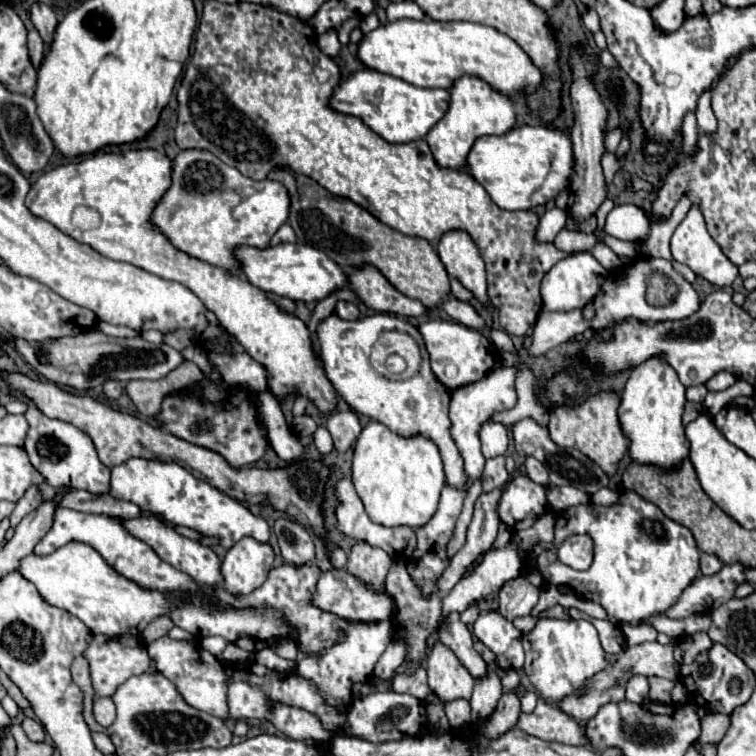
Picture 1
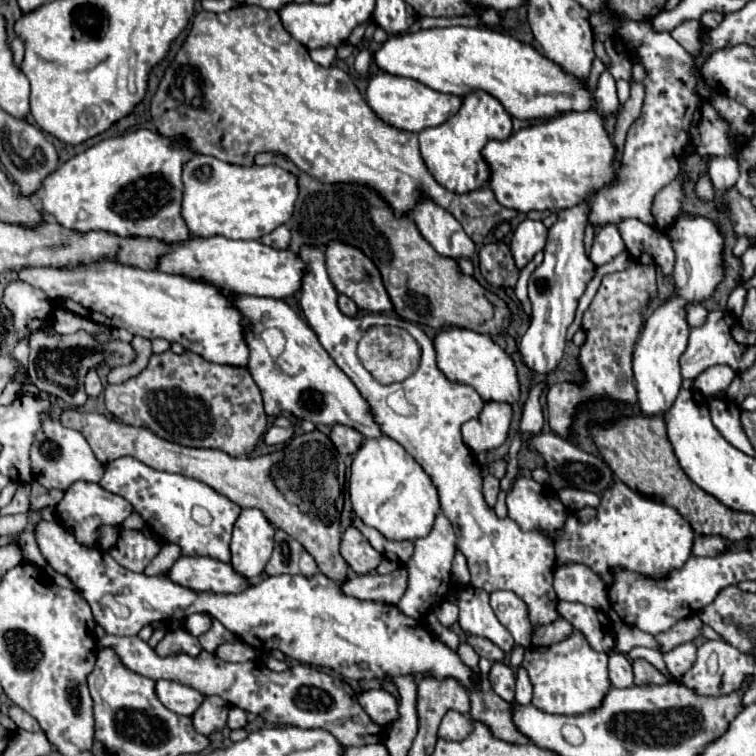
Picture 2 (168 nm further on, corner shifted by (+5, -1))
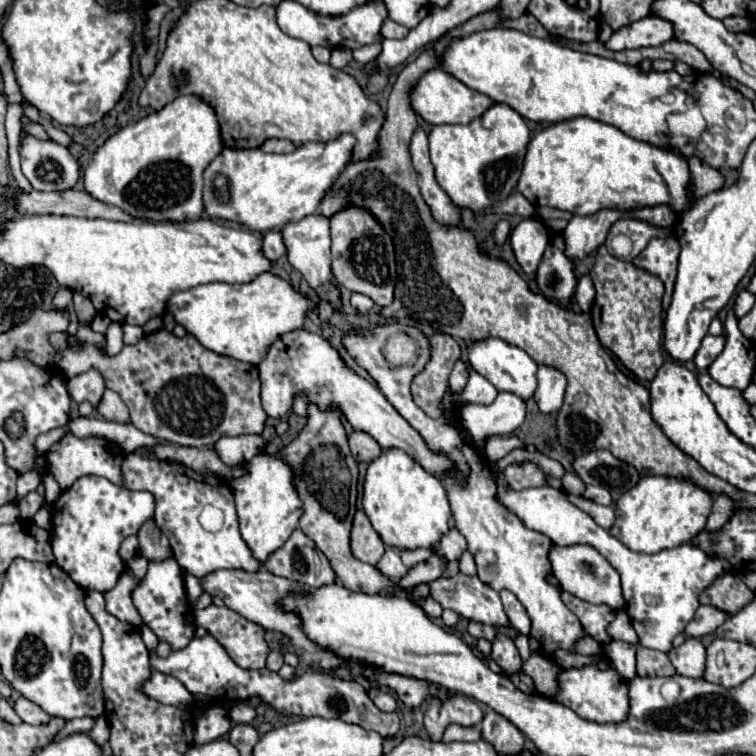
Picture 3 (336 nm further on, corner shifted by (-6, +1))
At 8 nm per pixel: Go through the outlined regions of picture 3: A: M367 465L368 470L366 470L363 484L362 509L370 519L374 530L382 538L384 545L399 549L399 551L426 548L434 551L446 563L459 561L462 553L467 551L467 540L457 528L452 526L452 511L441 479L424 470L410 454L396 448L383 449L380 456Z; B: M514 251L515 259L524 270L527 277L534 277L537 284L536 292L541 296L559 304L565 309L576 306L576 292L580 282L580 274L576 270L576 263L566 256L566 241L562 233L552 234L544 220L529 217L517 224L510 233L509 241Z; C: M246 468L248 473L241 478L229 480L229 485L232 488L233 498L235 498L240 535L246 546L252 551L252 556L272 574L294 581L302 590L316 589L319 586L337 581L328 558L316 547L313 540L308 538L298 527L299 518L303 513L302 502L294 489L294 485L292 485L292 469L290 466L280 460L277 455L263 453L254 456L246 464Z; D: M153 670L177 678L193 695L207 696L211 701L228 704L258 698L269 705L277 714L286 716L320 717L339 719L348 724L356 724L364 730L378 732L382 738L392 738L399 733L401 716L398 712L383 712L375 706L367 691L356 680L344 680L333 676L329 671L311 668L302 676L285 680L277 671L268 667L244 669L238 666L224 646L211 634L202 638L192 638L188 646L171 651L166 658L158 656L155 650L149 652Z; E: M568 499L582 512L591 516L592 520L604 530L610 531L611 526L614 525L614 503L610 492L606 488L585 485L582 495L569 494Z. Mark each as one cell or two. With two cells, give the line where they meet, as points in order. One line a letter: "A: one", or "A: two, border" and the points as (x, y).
A: two, border (451, 525), (439, 539), (433, 550)
B: two, border (552, 234), (538, 262), (534, 276)
C: two, border (297, 527), (281, 545), (263, 564)
D: one
E: two, border (581, 496), (603, 505), (612, 505)

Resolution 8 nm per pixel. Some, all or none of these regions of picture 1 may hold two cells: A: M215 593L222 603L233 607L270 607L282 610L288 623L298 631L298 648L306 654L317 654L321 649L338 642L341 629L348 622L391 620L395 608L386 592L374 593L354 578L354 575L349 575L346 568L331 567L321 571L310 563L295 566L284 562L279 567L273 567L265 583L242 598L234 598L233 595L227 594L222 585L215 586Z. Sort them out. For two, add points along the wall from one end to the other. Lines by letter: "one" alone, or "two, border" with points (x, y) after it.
A: two, border (323, 571), (317, 578), (310, 596), (310, 603), (319, 609), (348, 621)

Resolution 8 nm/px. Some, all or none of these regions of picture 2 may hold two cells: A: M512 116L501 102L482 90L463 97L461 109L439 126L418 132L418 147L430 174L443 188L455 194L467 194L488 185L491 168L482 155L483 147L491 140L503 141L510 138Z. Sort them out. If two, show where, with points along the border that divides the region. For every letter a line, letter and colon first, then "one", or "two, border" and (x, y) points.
A: one

